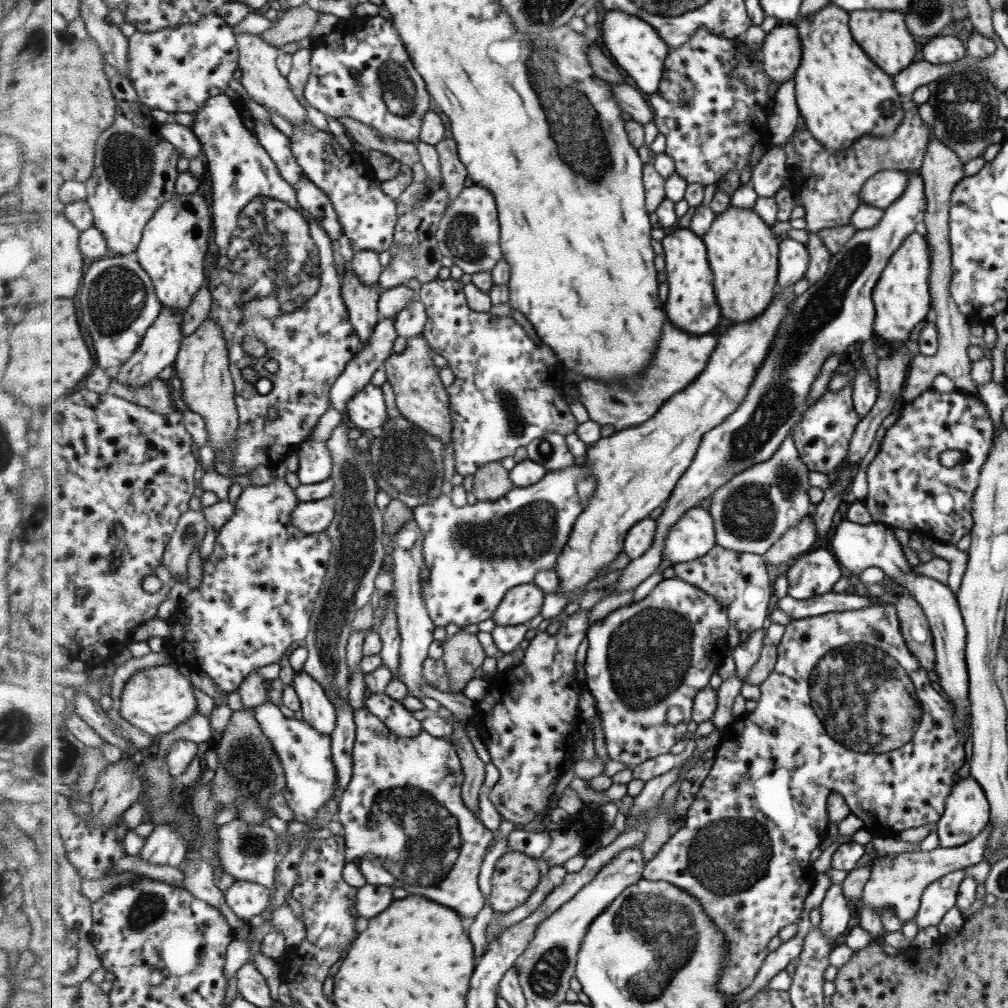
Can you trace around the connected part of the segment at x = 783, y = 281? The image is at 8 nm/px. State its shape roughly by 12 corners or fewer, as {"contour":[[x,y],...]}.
{"contour":[[791,238],[780,242],[778,284],[806,276],[809,247]]}

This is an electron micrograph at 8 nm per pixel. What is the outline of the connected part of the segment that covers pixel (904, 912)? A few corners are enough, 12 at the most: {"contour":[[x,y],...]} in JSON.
{"contour":[[990,826],[951,848],[876,857],[859,912],[888,910],[902,925],[921,894],[981,860]]}

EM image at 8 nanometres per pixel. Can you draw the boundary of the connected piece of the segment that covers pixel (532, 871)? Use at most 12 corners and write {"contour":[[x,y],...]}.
{"contour":[[506,852],[490,898],[497,914],[528,903],[542,879],[536,858]]}

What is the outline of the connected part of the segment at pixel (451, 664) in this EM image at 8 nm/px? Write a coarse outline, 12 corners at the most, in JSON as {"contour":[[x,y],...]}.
{"contour":[[460,627],[444,642],[442,659],[463,692],[487,656],[479,638]]}

